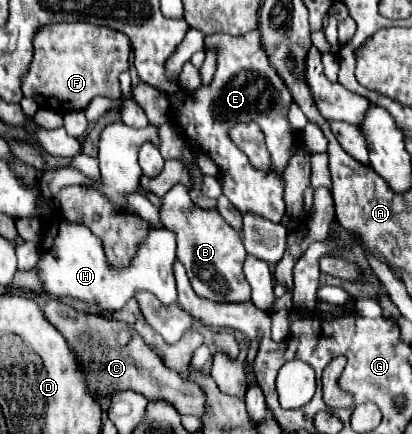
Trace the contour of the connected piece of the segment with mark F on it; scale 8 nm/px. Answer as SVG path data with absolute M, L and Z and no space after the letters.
M91 23L45 25L45 29L37 29L37 37L33 39L33 59L29 63L27 73L21 77L23 95L35 99L41 109L53 109L61 115L85 109L97 95L117 99L121 97L119 75L129 69L129 53L131 53L129 39L123 33L113 31L109 27L97 27Z

